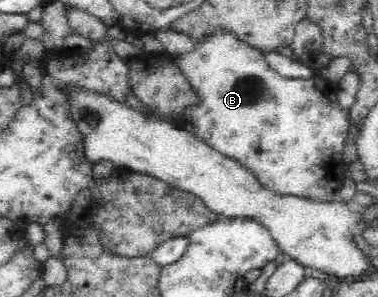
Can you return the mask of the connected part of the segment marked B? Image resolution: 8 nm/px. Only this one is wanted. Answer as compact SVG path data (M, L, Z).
M218 31L197 41L192 51L174 55L183 77L197 91L198 103L182 117L193 125L191 134L215 151L242 164L260 183L280 196L292 195L318 202L333 202L345 181L344 143L350 134L350 111L342 109L339 84L322 78L287 78L268 66L261 50L244 43L232 32Z

